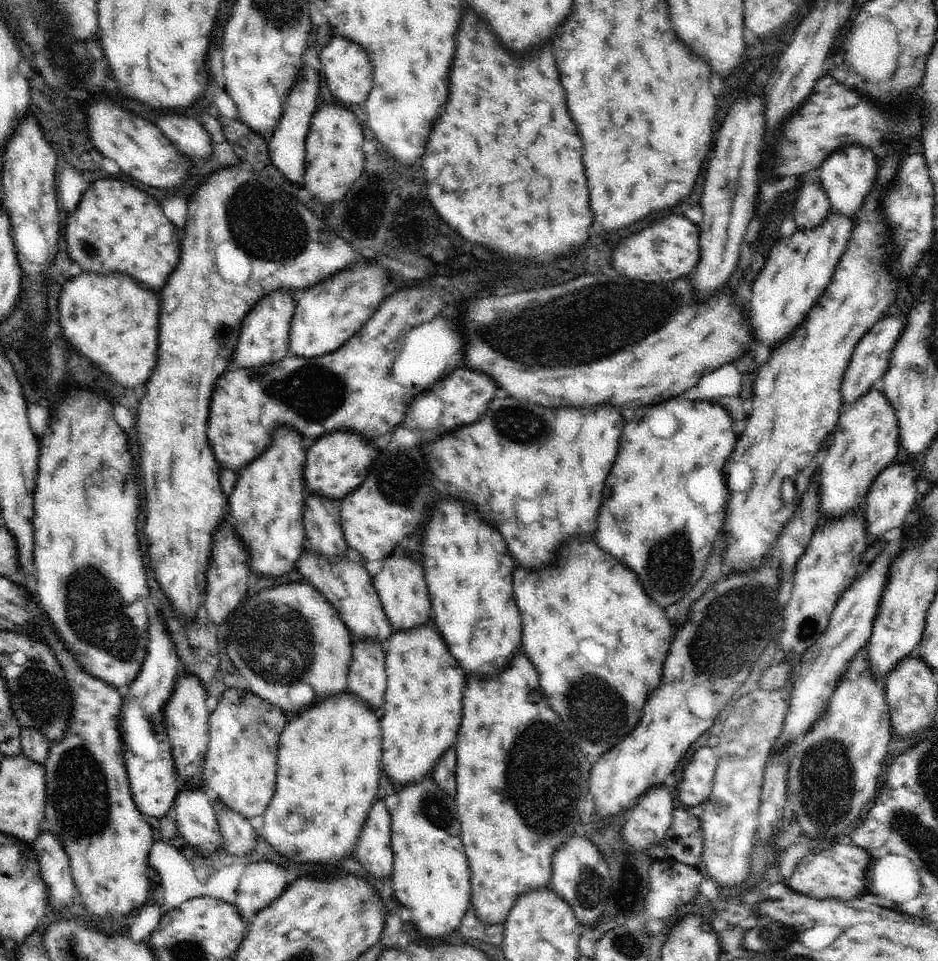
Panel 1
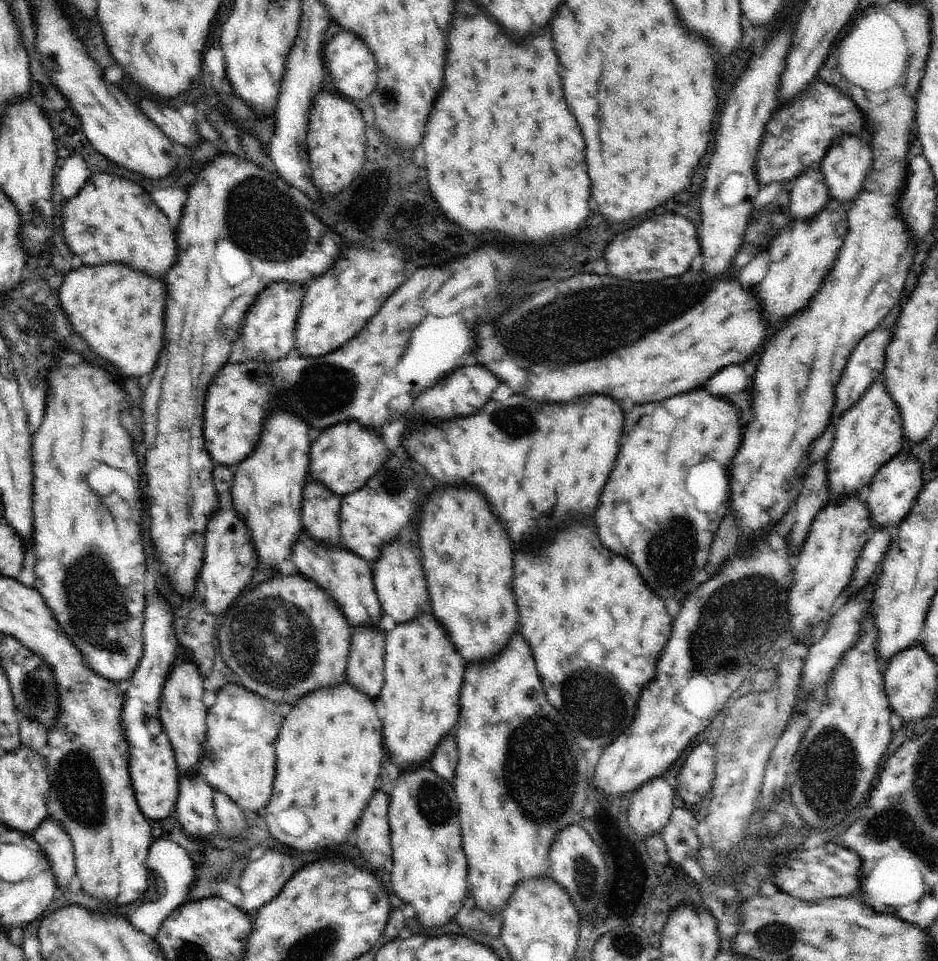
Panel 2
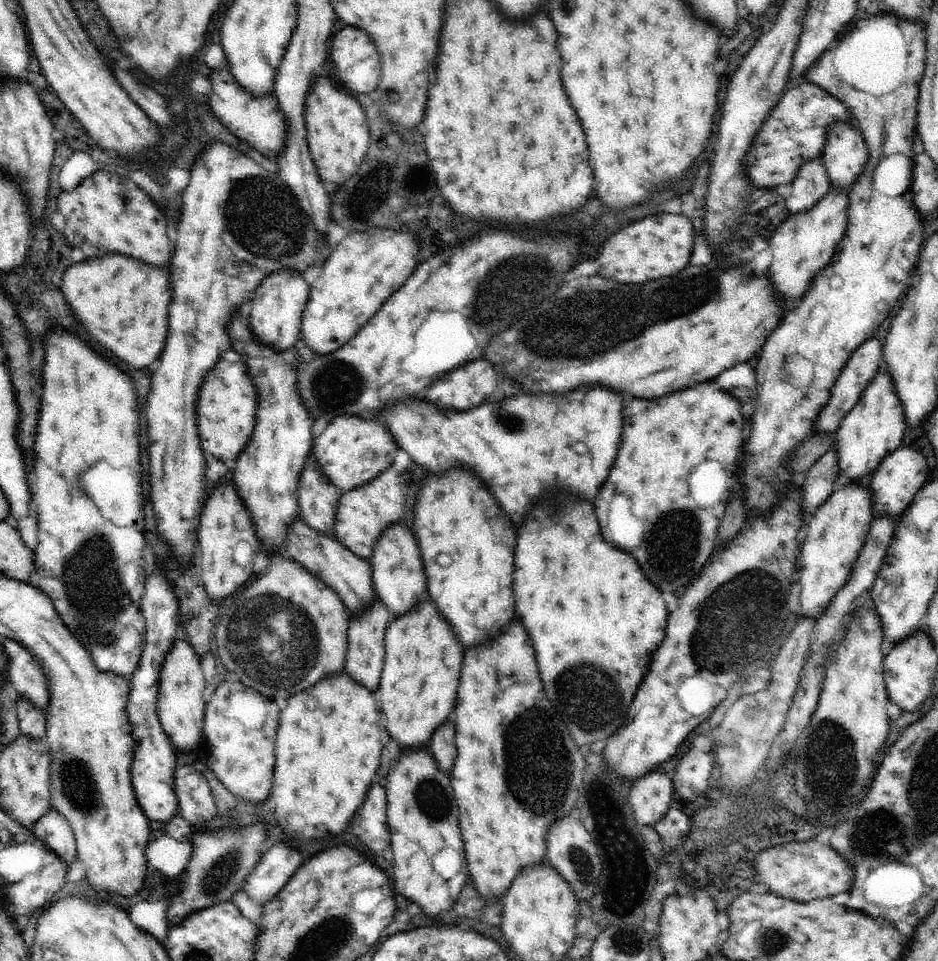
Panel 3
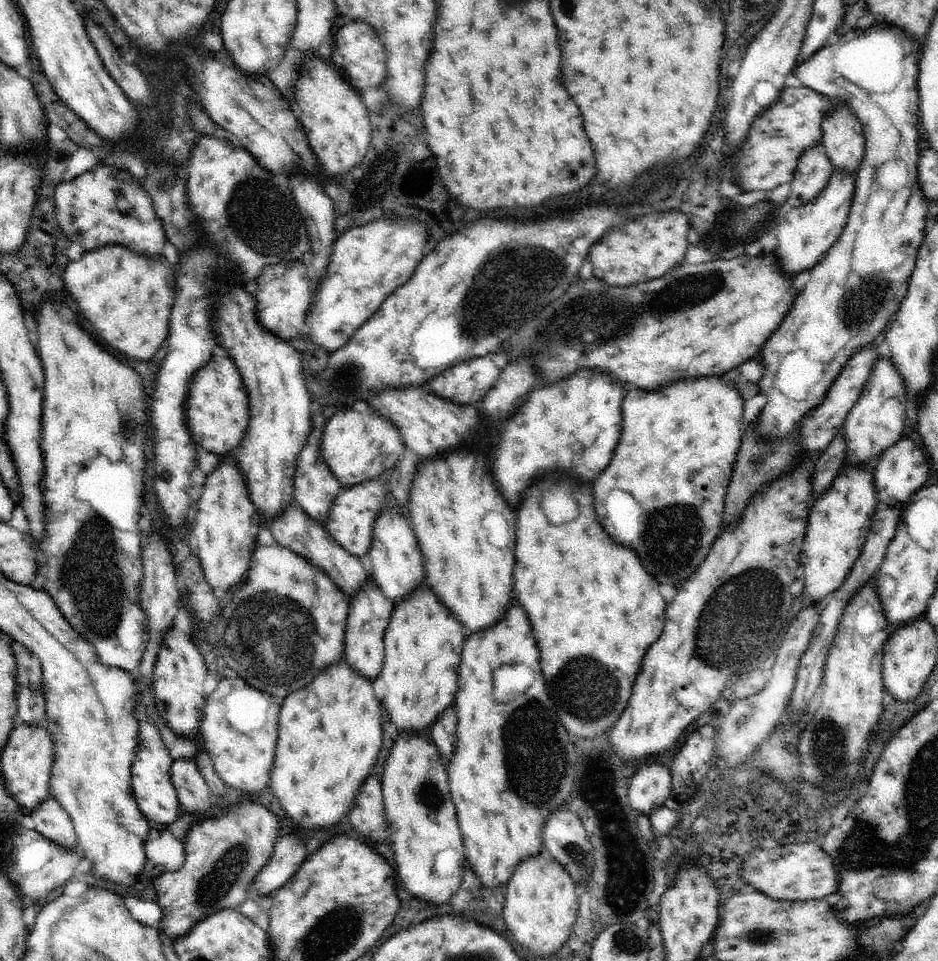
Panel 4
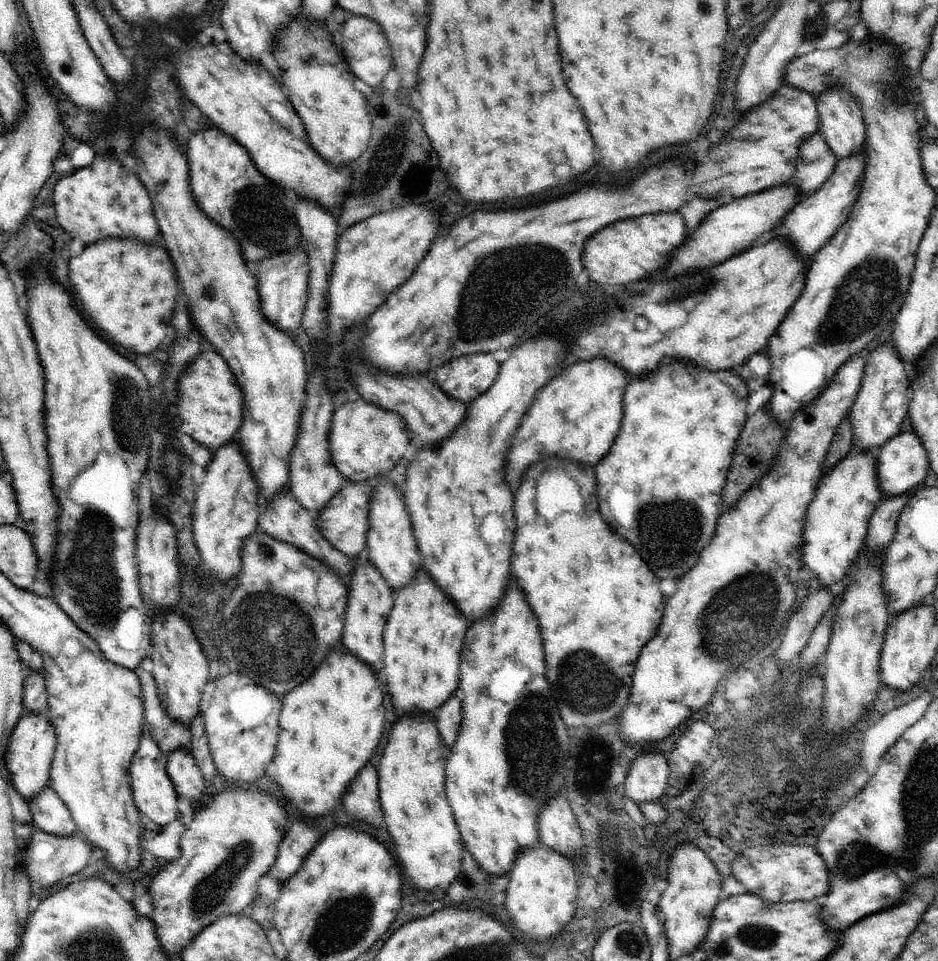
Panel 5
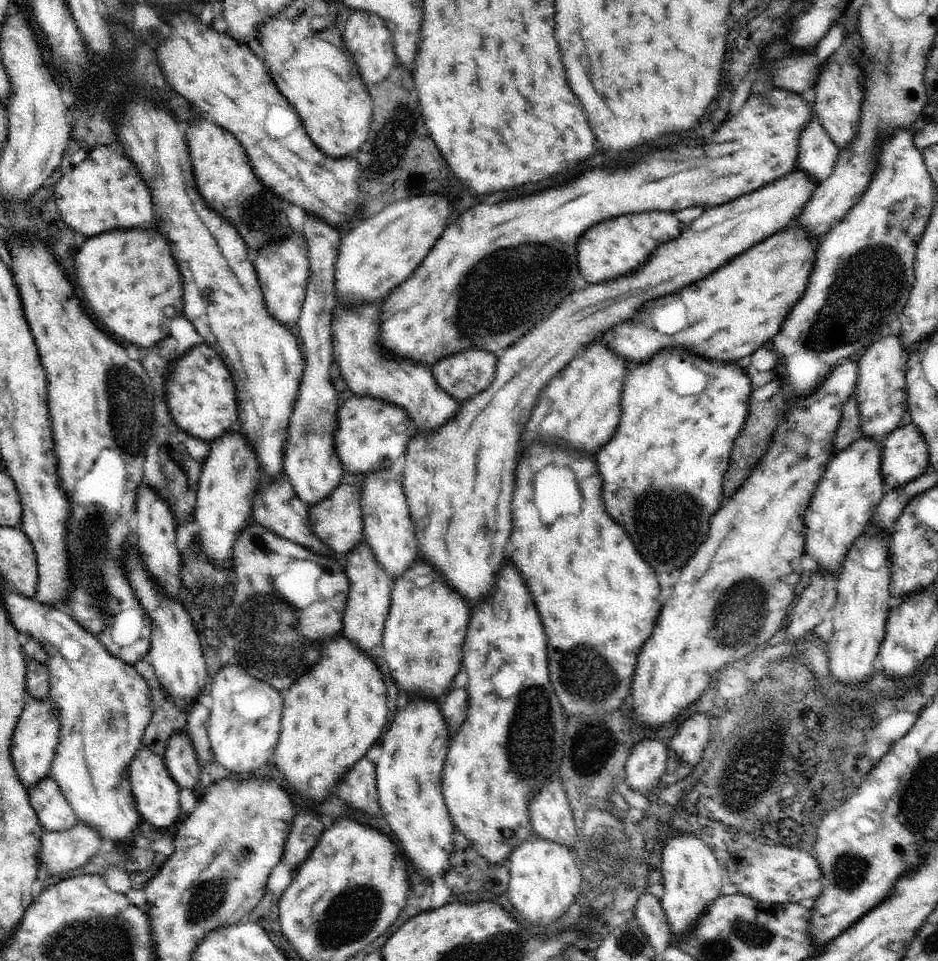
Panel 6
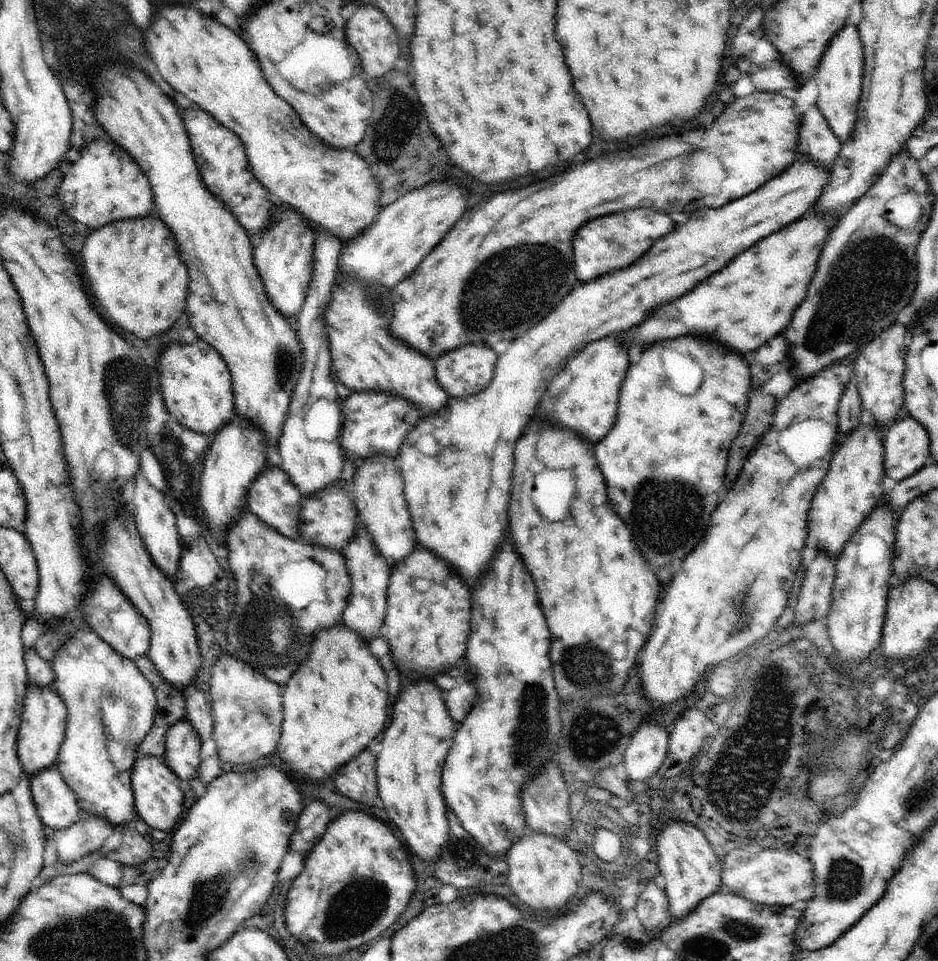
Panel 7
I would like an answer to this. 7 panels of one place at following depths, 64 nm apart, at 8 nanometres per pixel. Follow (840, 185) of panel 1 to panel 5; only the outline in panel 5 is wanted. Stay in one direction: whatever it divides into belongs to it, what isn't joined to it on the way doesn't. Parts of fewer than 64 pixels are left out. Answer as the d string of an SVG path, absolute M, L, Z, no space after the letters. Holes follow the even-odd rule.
M846 90L820 96L820 130L838 160L856 156L864 146L864 122L858 102Z

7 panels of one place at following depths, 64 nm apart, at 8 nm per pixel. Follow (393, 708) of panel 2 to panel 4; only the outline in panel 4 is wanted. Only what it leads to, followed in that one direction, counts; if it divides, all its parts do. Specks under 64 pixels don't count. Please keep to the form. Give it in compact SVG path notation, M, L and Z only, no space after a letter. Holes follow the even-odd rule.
M420 584L418 590L394 605L384 636L386 660L380 678L386 690L382 704L400 734L408 730L416 734L430 730L438 716L454 704L458 692L456 672L460 670L464 632L430 590L428 584Z

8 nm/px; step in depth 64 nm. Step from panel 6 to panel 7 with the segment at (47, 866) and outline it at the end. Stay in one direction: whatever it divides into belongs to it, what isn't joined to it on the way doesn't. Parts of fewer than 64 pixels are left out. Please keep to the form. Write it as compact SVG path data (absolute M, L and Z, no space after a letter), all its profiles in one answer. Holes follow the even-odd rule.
M82 813L78 822L74 822L68 828L57 830L50 836L50 840L56 846L58 862L70 864L94 851L100 852L106 839L116 832L117 827L112 826L106 818Z

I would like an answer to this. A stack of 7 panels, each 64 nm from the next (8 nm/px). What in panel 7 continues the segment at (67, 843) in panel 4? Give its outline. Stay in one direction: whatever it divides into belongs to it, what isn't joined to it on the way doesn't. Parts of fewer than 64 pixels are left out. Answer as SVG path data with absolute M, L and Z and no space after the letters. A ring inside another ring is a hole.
M56 764L34 774L30 784L36 812L45 827L57 831L72 826L82 818L78 798L68 782L64 782Z

